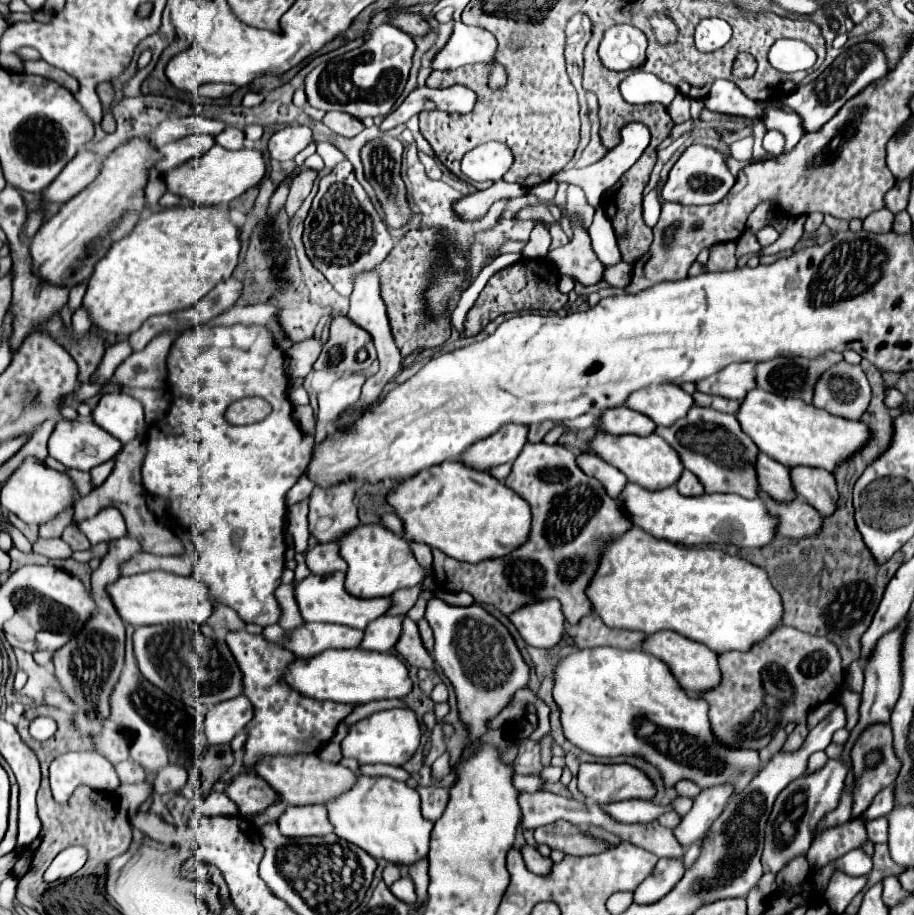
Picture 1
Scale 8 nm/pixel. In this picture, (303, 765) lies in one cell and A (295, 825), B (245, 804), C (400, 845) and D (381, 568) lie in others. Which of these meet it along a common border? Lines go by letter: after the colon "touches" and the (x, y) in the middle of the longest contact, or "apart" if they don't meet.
A: touches (306, 804)
B: touches (267, 782)
C: touches (345, 791)
D: apart

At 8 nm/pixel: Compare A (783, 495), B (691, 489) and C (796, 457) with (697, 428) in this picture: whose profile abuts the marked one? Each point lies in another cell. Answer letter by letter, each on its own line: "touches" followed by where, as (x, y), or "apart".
A: touches (757, 473)
B: touches (696, 477)
C: touches (747, 434)

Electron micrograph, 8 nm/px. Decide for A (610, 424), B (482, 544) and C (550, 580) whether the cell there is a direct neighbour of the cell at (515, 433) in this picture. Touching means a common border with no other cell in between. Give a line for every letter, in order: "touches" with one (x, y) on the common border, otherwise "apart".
A: apart
B: touches (472, 467)
C: touches (520, 452)

